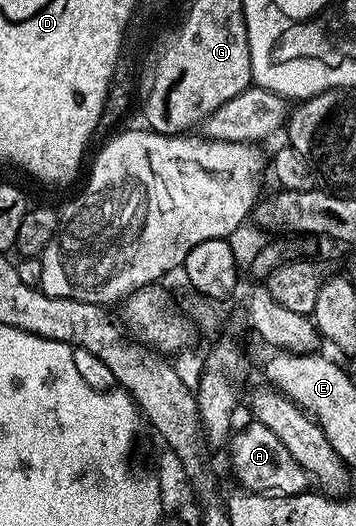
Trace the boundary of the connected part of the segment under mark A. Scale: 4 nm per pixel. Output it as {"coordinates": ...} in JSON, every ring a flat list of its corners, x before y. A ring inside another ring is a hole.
{"coordinates":[[254,419,248,420,243,430,230,438,231,473,240,481,242,488,249,493,265,493,277,497,295,497,299,493,308,492,309,478,307,472,289,455,289,447,281,443,269,427],[239,433,239,434,238,434]]}

